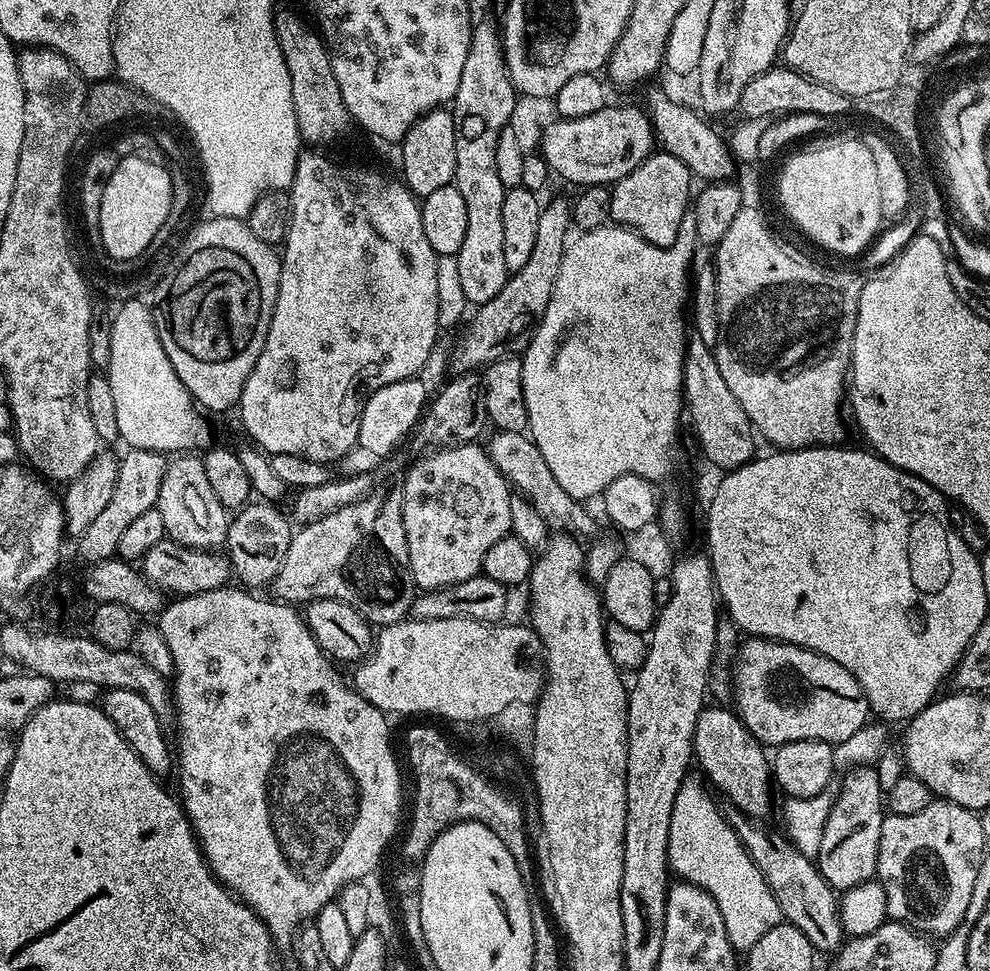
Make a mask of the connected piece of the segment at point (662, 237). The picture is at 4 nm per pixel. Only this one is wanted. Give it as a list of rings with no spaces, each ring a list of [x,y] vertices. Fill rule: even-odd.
[[[663,150],[653,151],[626,178],[611,185],[610,217],[617,225],[631,228],[646,242],[669,248],[680,237],[694,196],[694,175],[678,158]]]

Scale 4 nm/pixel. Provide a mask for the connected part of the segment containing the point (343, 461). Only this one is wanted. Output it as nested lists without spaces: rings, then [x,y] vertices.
[[[414,378],[382,386],[368,395],[367,407],[360,415],[356,444],[338,461],[339,475],[364,478],[367,477],[367,472],[374,471],[407,436],[409,439],[413,435],[414,429],[420,423],[420,417],[424,414],[425,406],[421,403],[423,399],[421,383]]]

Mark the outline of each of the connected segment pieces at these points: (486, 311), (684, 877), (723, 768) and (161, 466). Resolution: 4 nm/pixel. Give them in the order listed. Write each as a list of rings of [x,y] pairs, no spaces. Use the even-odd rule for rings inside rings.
[[[556,196],[552,201],[545,203],[540,209],[538,218],[538,234],[534,237],[534,251],[530,254],[526,266],[522,270],[511,273],[502,290],[494,294],[490,302],[479,305],[472,316],[472,321],[464,328],[464,333],[460,336],[460,341],[453,347],[450,352],[451,367],[456,367],[455,371],[460,374],[468,374],[473,370],[483,369],[485,366],[494,363],[495,360],[501,360],[504,356],[515,356],[523,353],[530,341],[532,334],[536,331],[536,326],[540,319],[544,317],[546,306],[550,302],[550,294],[554,294],[554,282],[558,282],[558,270],[562,266],[564,250],[569,243],[570,229],[572,228],[572,205],[569,197]]]
[[[688,778],[678,790],[670,822],[668,866],[675,875],[676,872],[680,875],[677,877],[683,883],[698,886],[712,895],[714,902],[718,902],[718,910],[722,910],[732,947],[747,950],[766,934],[766,930],[774,930],[774,926],[781,924],[780,907],[760,872],[740,872],[744,868],[746,853],[739,846],[728,848],[730,829],[725,813],[722,808],[720,812],[719,806],[708,797],[709,789],[704,788],[696,788],[692,778]],[[728,864],[736,872],[728,872]]]
[[[705,707],[694,726],[692,743],[695,763],[708,775],[707,783],[728,796],[728,804],[753,818],[764,818],[772,808],[774,781],[770,767],[770,756],[765,745],[755,740],[746,730],[735,711],[724,708]]]
[[[131,449],[125,453],[120,456],[120,469],[118,482],[114,486],[114,495],[106,507],[98,513],[98,518],[94,518],[94,522],[90,522],[90,526],[86,526],[86,530],[78,538],[80,556],[88,560],[84,562],[113,559],[116,556],[118,538],[122,538],[122,533],[130,527],[130,522],[146,514],[146,510],[156,507],[158,490],[162,486],[166,467],[165,457],[150,449]]]

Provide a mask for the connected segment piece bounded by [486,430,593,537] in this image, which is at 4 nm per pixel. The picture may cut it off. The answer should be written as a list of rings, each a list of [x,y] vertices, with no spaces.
[[[499,430],[491,433],[492,441],[486,444],[488,457],[494,466],[503,474],[505,480],[519,495],[529,500],[544,519],[545,523],[558,530],[567,530],[581,537],[593,535],[592,516],[587,512],[585,505],[579,500],[570,498],[558,482],[554,482],[554,474],[550,474],[550,466],[546,466],[546,458],[538,450],[538,446],[523,432],[502,432]]]

